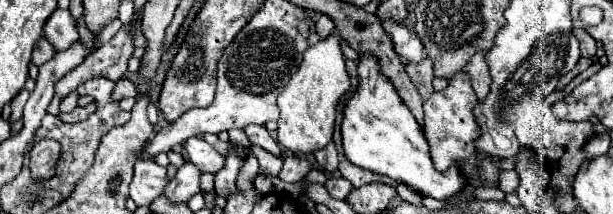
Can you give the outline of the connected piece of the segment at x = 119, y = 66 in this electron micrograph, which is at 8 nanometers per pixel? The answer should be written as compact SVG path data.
M121 28L117 36L113 36L109 42L101 44L93 54L89 54L77 68L73 68L69 74L65 74L57 86L55 86L55 98L51 100L47 112L49 114L59 114L59 104L61 100L71 92L77 90L77 86L89 78L99 78L105 76L113 82L121 80L127 68L127 60L131 58L133 52L133 36Z

